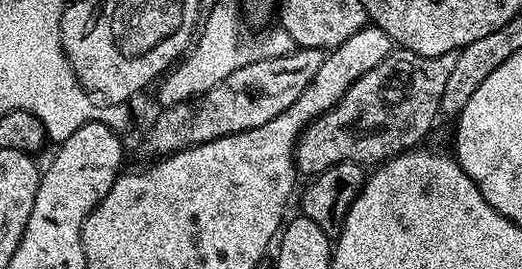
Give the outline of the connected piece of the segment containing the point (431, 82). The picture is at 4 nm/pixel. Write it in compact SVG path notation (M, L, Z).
M403 48L393 49L392 53L382 60L382 64L374 64L366 76L354 80L354 84L320 118L315 118L300 134L296 142L296 168L301 175L315 176L322 173L328 166L339 162L359 162L361 164L379 164L389 158L397 158L413 148L419 147L420 142L432 130L436 117L441 117L440 101L446 92L446 80L456 63L455 53L442 56L420 56L413 50Z

